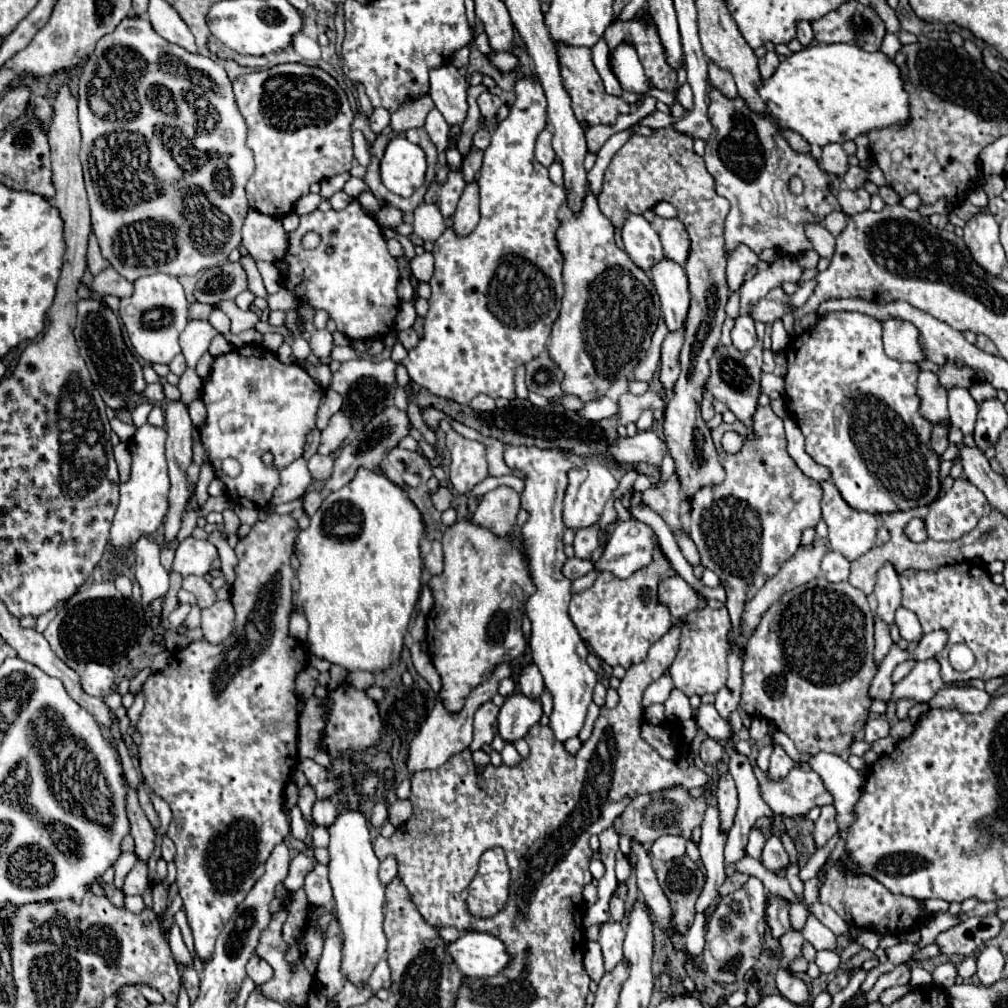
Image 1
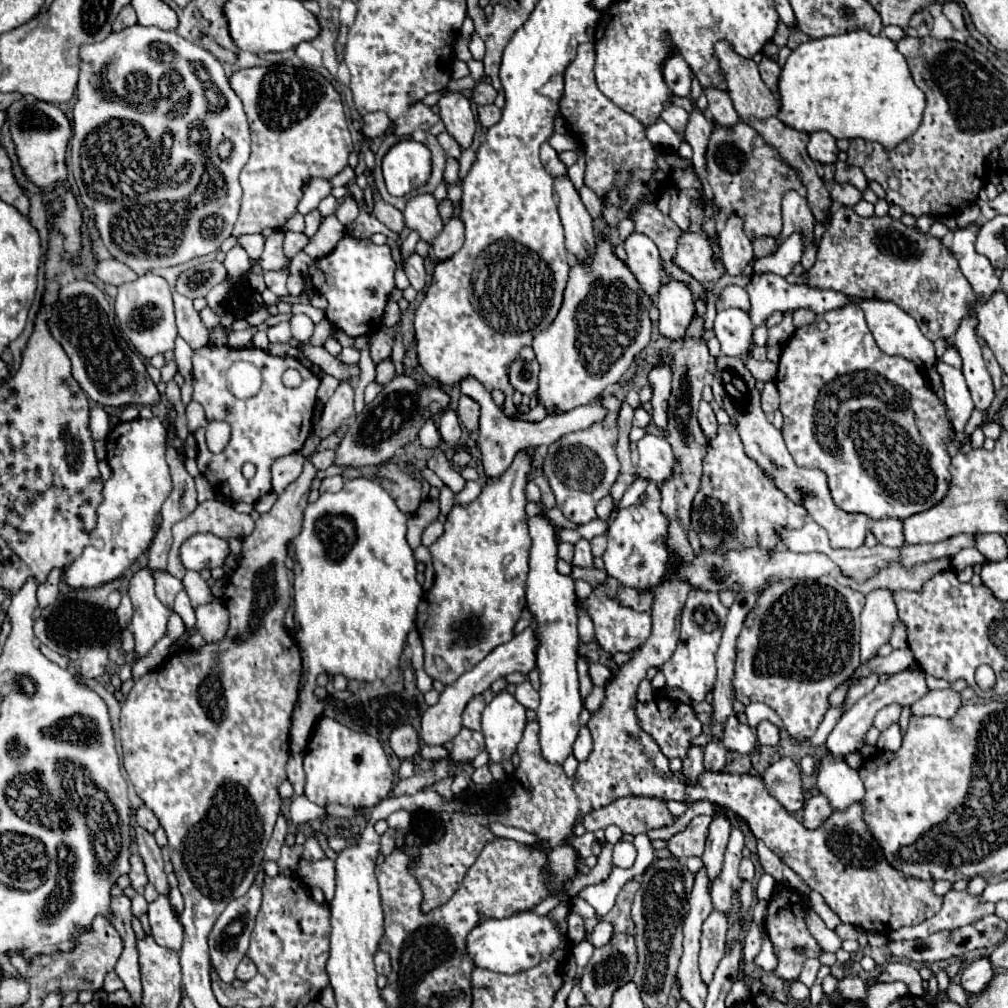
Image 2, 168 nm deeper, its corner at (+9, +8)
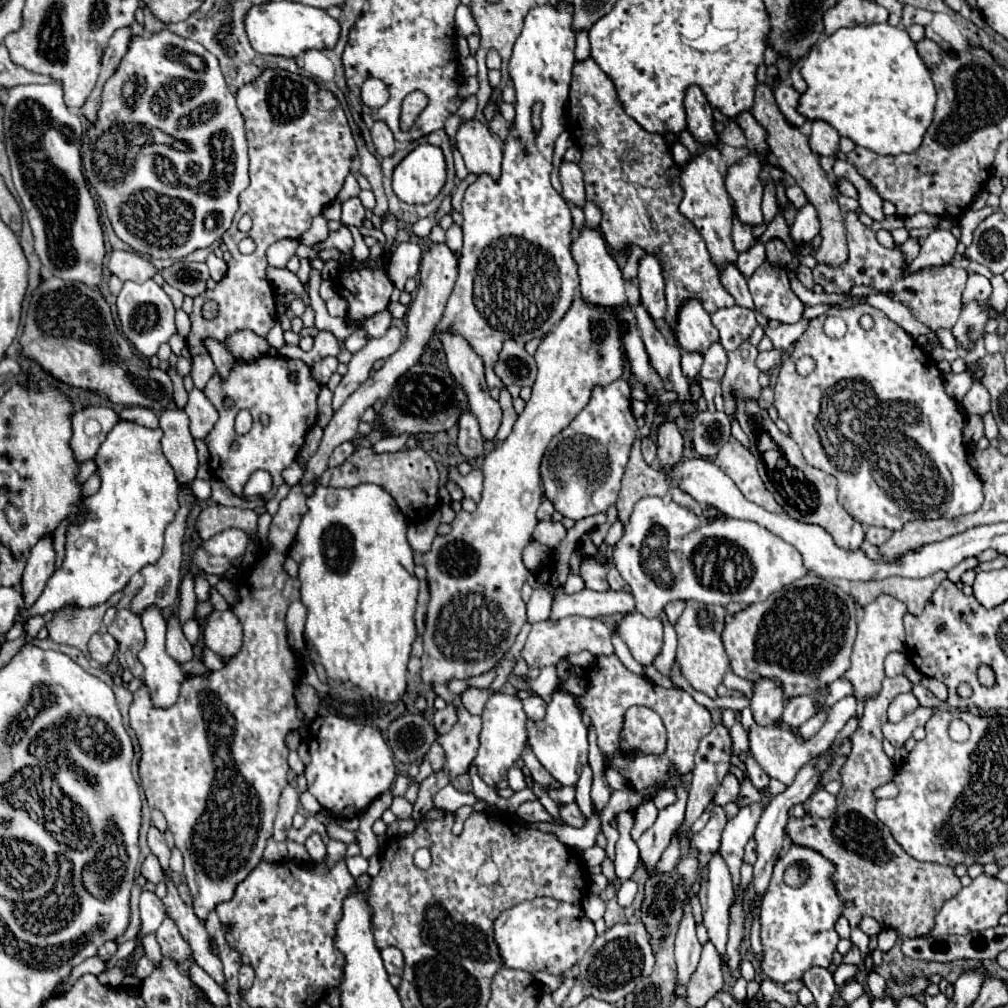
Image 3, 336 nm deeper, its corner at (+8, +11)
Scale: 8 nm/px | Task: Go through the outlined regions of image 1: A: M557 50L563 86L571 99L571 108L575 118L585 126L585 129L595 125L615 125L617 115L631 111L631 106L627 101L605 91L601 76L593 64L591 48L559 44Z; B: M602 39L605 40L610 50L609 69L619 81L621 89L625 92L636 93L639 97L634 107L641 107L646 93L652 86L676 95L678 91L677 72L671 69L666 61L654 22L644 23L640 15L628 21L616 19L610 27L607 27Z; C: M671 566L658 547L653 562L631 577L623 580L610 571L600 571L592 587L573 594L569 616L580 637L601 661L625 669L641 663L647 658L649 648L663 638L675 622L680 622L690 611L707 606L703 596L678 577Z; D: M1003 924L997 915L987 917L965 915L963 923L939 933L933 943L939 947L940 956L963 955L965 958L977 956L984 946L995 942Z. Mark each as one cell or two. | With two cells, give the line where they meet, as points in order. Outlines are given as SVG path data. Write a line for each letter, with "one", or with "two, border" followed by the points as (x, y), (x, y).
A: one
B: two, border (610, 52), (619, 43), (624, 41), (633, 45), (651, 86)
C: two, border (676, 574), (664, 578), (657, 585), (656, 589), (657, 599), (675, 621)
D: one

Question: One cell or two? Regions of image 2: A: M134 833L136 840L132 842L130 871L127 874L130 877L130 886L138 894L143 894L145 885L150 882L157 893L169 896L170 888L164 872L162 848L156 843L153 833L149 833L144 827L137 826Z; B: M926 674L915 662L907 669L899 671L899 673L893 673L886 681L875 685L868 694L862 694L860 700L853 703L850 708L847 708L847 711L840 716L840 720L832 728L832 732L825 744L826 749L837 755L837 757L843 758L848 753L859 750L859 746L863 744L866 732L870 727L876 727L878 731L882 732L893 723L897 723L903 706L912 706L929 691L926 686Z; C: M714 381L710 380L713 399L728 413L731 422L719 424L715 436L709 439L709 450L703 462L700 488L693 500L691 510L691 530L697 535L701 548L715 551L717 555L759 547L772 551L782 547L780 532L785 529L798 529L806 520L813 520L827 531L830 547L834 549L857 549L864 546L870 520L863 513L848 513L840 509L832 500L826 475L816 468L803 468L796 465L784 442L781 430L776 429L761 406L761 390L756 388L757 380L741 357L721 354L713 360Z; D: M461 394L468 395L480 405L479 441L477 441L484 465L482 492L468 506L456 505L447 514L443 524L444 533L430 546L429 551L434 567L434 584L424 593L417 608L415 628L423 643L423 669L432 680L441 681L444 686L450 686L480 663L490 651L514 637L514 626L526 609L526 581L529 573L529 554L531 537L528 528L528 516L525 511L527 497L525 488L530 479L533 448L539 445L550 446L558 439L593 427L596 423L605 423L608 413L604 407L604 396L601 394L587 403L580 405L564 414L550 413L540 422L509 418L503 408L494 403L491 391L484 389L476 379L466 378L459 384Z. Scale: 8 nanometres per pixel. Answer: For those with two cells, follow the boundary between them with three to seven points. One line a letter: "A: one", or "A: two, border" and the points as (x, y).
A: two, border (133, 851), (140, 857), (143, 863), (148, 882)
B: two, border (902, 706), (895, 703), (884, 706), (873, 717), (873, 726)
C: two, border (731, 422), (736, 429), (744, 451), (787, 496), (805, 508), (810, 518)
D: two, border (532, 448), (521, 449), (513, 457), (504, 474), (498, 478), (489, 478), (483, 483)

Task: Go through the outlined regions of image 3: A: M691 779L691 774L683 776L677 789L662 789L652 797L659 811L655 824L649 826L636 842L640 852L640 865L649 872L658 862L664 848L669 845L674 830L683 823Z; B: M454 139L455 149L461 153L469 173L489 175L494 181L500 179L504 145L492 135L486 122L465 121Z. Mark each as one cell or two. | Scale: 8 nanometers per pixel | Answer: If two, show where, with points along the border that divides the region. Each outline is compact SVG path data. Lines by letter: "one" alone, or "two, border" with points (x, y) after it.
A: two, border (674, 789), (676, 799), (659, 811)
B: one

